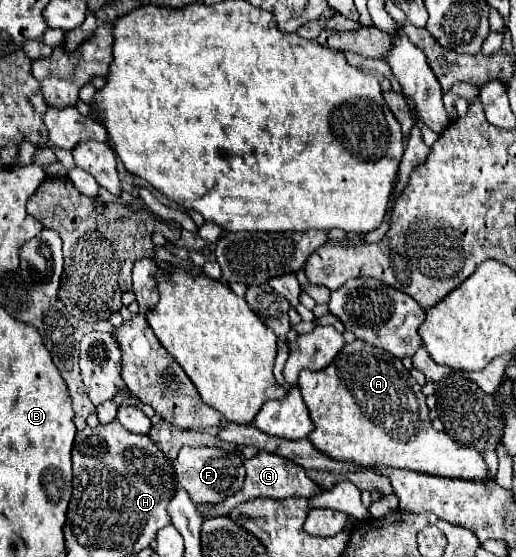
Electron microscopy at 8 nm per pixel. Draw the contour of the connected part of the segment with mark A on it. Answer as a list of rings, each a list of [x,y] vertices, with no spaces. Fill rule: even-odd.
[[[354,341],[350,345],[344,345],[342,351],[338,353],[338,357],[324,369],[320,371],[302,371],[300,373],[300,379],[298,379],[298,387],[302,391],[302,399],[310,411],[310,419],[314,423],[314,431],[308,435],[310,443],[324,455],[328,455],[330,459],[334,461],[348,461],[348,463],[356,463],[356,465],[362,465],[362,467],[374,467],[374,465],[380,465],[380,467],[390,467],[390,469],[410,469],[410,471],[418,471],[418,473],[428,473],[428,475],[438,475],[438,477],[458,477],[458,479],[484,479],[488,477],[488,467],[482,459],[482,455],[476,451],[476,449],[468,449],[468,447],[458,447],[448,435],[444,433],[438,433],[430,419],[428,419],[428,407],[426,407],[426,397],[422,395],[422,387],[412,379],[410,371],[404,369],[402,361],[392,357],[390,353],[378,349],[378,347],[372,347],[364,341]]]

